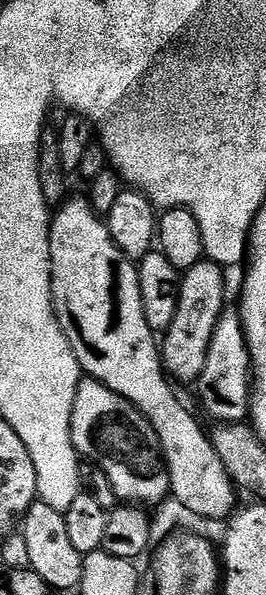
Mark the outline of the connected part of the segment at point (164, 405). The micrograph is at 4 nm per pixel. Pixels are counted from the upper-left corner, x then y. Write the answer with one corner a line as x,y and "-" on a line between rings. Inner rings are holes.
68,197
54,214
51,239
45,242
46,253
51,256
51,303
55,306
55,318
59,321
61,332
65,332
77,356
80,371
88,378
96,378
105,388
117,392
117,396
129,400
151,421
167,462
170,495
191,512
208,517
213,522
228,519
237,508
237,488
225,472
208,431
203,431
202,424
183,407
182,400
175,395
176,387
172,379
163,368
156,331
149,328
149,320
145,320
145,308
141,304
138,265
127,258
121,248
117,248
106,221
95,213
86,197

